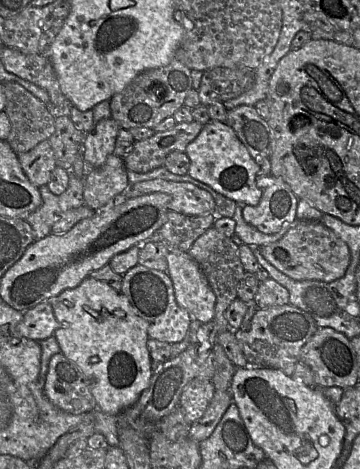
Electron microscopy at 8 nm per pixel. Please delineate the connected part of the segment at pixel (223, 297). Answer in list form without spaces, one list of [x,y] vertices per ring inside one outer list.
[[[212,227],[195,240],[188,254],[197,262],[215,294],[213,321],[217,325],[217,336],[220,332],[236,331],[230,330],[225,312],[229,305],[237,299],[237,286],[245,274],[239,257],[239,245]]]

